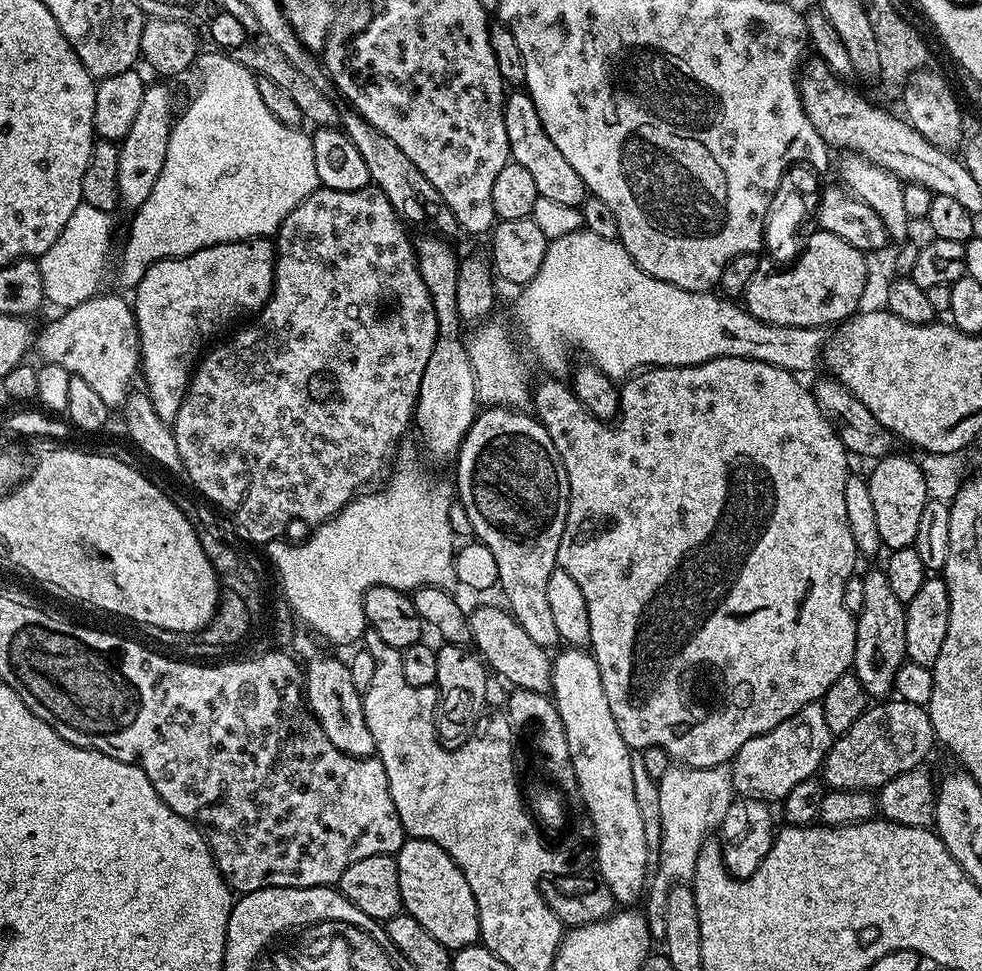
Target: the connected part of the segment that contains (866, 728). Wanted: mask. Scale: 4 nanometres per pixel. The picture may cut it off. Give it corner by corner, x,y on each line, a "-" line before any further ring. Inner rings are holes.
888,698
873,703
850,730
833,739
822,765
822,779
832,790
872,790
906,770
921,767
932,744
934,737
927,707

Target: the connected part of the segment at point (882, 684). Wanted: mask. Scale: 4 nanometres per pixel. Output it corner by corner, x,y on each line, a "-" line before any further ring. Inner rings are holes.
883,567
862,576
862,610
856,616
856,641
851,671
872,698
888,698
896,687
898,670
906,662
905,604
890,591

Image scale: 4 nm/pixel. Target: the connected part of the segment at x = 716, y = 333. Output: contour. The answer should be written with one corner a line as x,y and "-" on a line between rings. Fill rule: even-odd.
587,230
579,231
564,232
557,240
556,237
549,239
546,258
542,258
538,274
519,289
520,297
516,300
516,320
529,346
536,351
542,363
549,364
556,371
553,373
560,374
564,368
563,358
556,356
556,336
568,344
584,348
588,355
585,357
617,382
645,368
685,368
717,360
719,356
766,362
797,374
804,374
807,368
814,367
821,359
826,344
824,328
767,324
751,316
747,308
731,299
721,298
712,292
682,290
646,274
619,240
598,238
598,234

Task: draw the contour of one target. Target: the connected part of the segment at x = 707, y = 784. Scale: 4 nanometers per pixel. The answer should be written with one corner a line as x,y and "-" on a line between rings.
729,763
704,768
687,768
684,765
672,764
657,783
661,818
661,852
658,865
651,875
650,885
644,898
644,903
646,902
644,915
647,918
648,932
653,941
662,942
666,934
666,898
669,890
676,883
691,881
701,847
721,827
727,809
735,800
736,791
733,786
732,770

